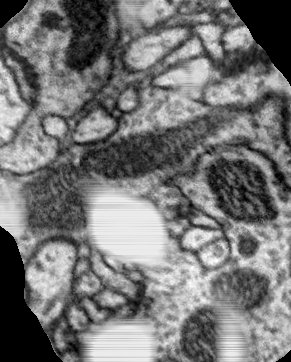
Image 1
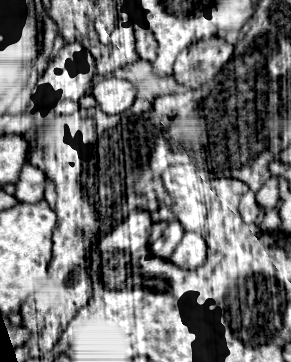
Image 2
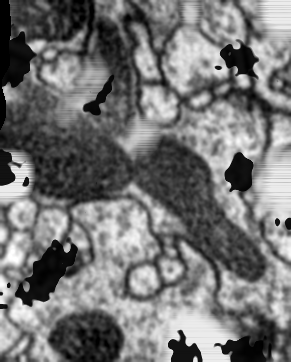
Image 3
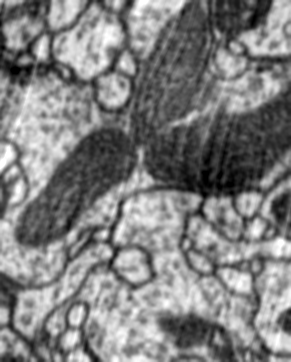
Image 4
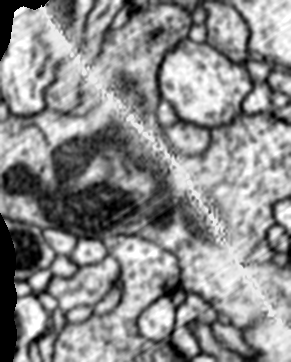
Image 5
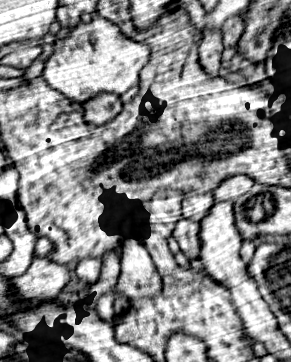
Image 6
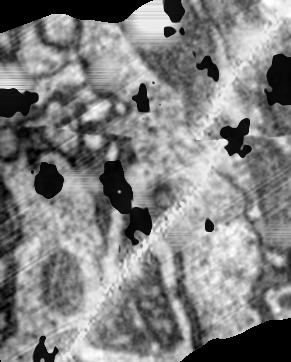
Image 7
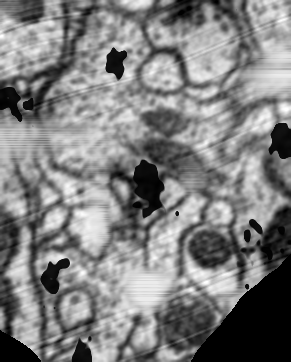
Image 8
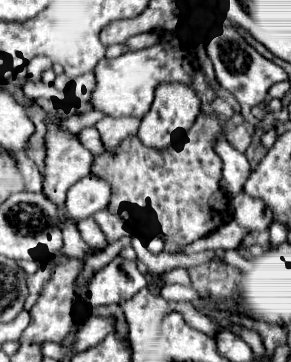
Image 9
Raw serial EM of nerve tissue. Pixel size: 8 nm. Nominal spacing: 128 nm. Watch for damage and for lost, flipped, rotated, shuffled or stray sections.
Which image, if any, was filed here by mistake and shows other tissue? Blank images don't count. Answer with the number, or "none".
7

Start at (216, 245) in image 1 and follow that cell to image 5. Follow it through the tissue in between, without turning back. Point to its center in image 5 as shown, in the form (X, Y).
(157, 324)

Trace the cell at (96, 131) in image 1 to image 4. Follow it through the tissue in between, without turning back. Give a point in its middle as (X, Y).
(111, 90)

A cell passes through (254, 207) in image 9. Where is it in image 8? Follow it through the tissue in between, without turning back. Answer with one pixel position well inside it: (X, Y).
(39, 83)

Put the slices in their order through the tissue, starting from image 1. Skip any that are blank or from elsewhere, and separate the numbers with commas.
1, 2, 3, 4, 5, 6, 8, 9

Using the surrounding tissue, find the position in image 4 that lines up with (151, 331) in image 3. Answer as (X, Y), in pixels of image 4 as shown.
(108, 312)

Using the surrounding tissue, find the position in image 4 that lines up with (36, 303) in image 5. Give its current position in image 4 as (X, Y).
(262, 261)

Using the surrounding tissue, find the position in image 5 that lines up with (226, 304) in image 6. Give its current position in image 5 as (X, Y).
(70, 339)

